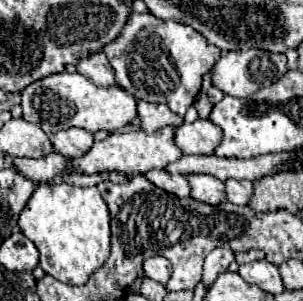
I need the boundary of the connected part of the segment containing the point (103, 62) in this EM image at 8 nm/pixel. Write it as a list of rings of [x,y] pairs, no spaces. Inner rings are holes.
[[[94,51],[76,63],[78,73],[90,79],[94,85],[114,85],[114,71],[102,51]]]

